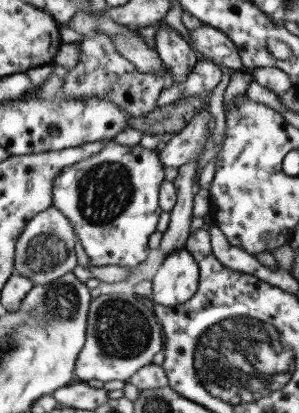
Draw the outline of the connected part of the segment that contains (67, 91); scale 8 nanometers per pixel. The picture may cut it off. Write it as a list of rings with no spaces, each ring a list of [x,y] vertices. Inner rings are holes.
[[[94,30],[92,34],[85,36],[80,49],[79,63],[64,77],[65,84],[60,89],[63,99],[107,99],[133,117],[147,115],[157,108],[157,100],[164,86],[163,76],[159,78],[157,74],[137,72],[137,68],[117,50],[113,39],[101,31]]]

